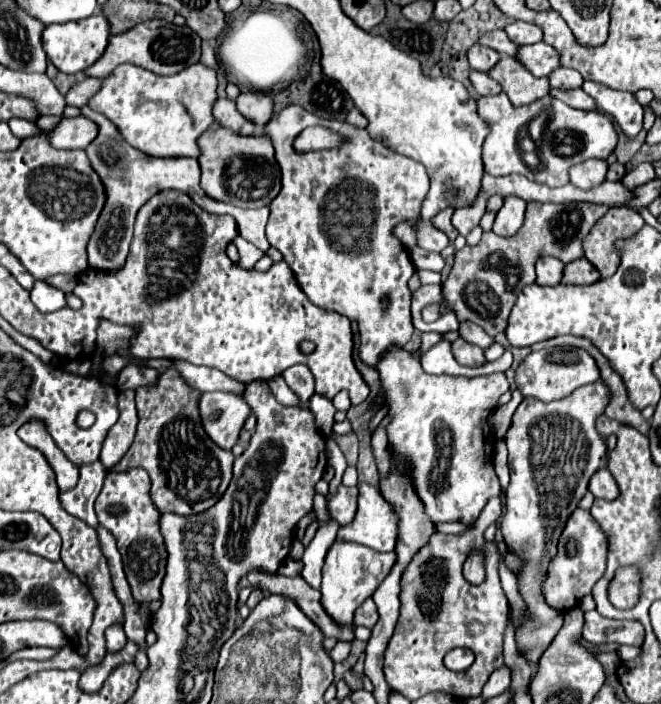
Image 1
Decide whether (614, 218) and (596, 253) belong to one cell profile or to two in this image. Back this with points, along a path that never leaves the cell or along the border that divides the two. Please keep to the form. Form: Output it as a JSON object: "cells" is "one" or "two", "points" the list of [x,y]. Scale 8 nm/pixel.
{"cells":"one","points":[[608,237]]}

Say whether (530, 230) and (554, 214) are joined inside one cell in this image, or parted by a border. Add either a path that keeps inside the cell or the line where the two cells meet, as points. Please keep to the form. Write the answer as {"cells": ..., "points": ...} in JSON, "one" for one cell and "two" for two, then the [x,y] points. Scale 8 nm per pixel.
{"cells":"one","points":[[540,219]]}

